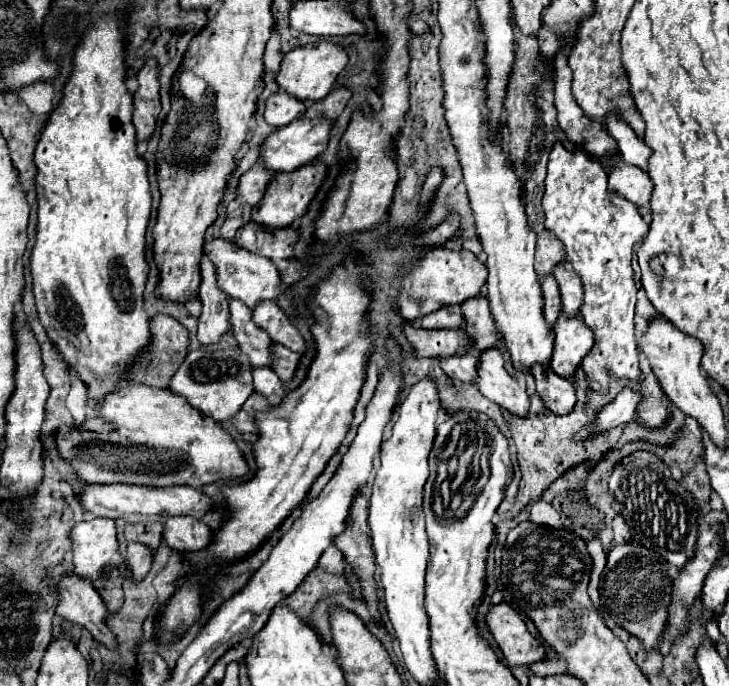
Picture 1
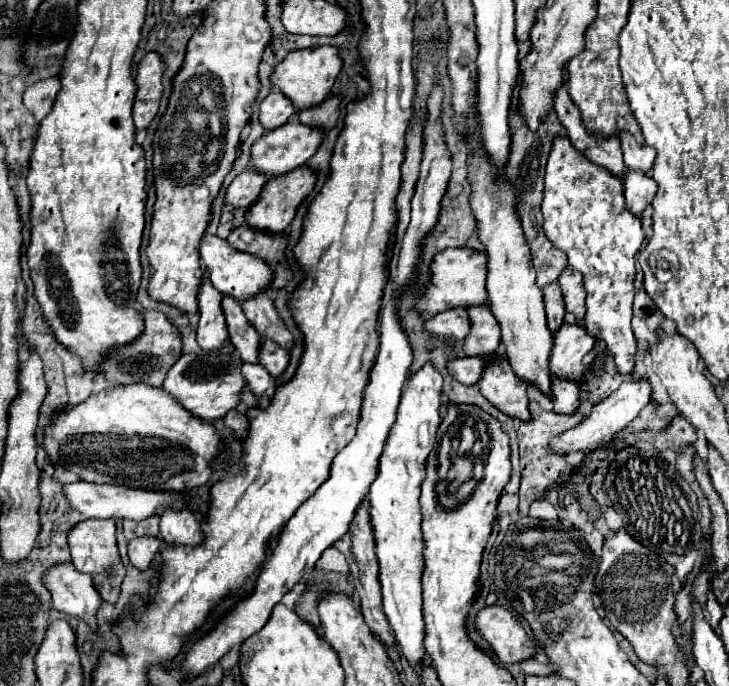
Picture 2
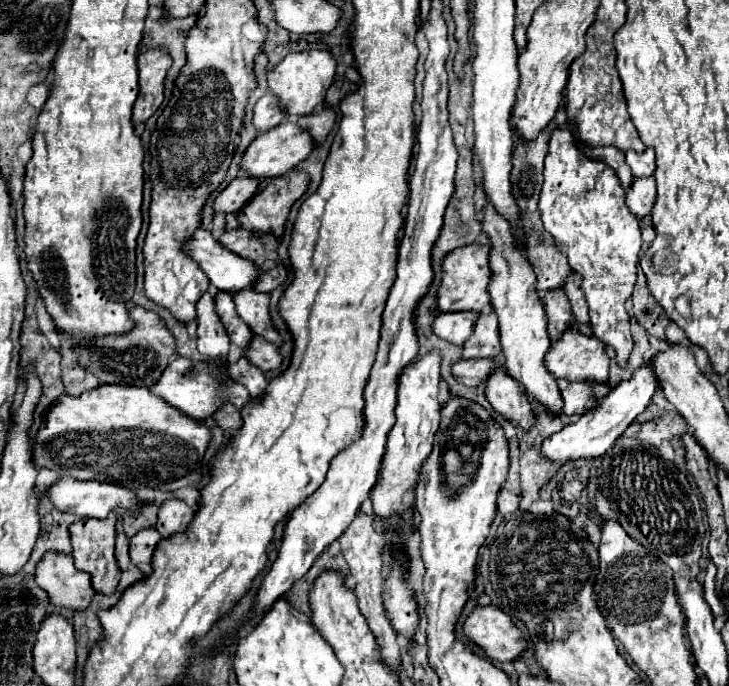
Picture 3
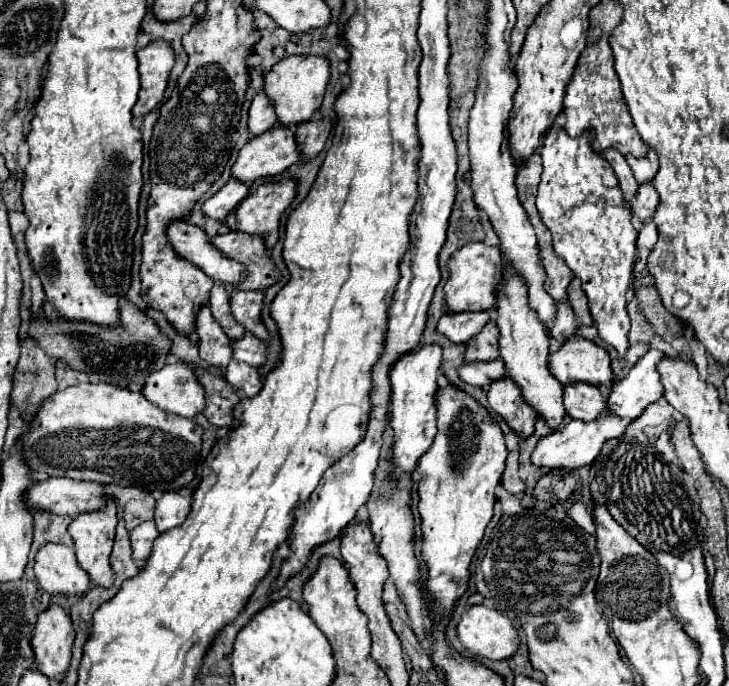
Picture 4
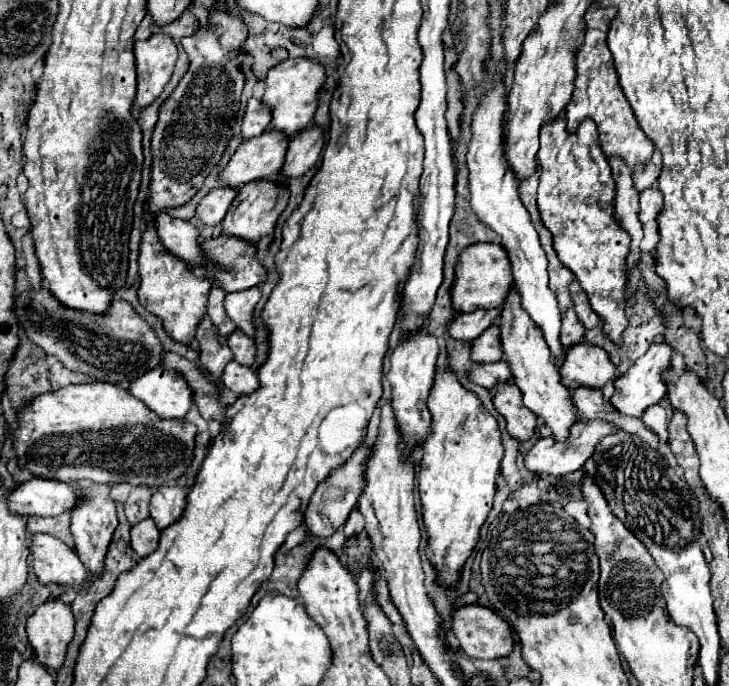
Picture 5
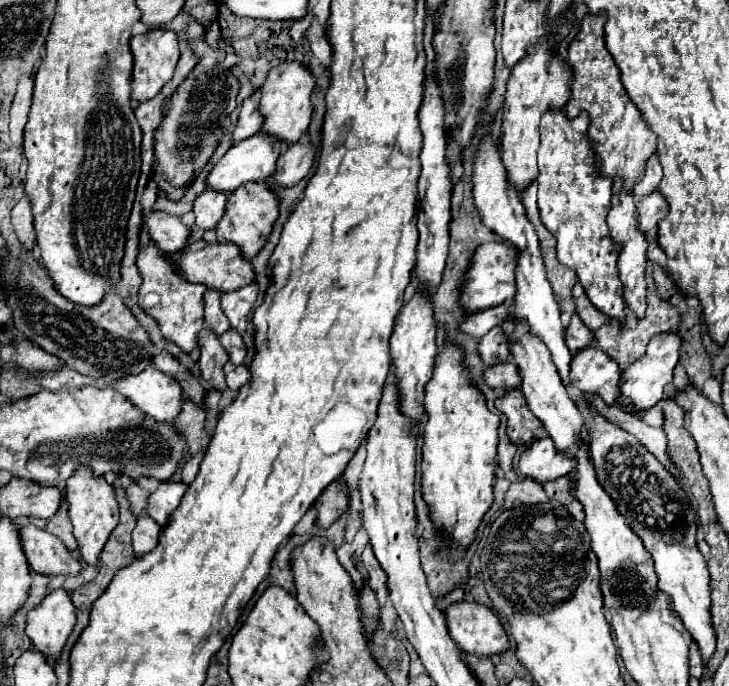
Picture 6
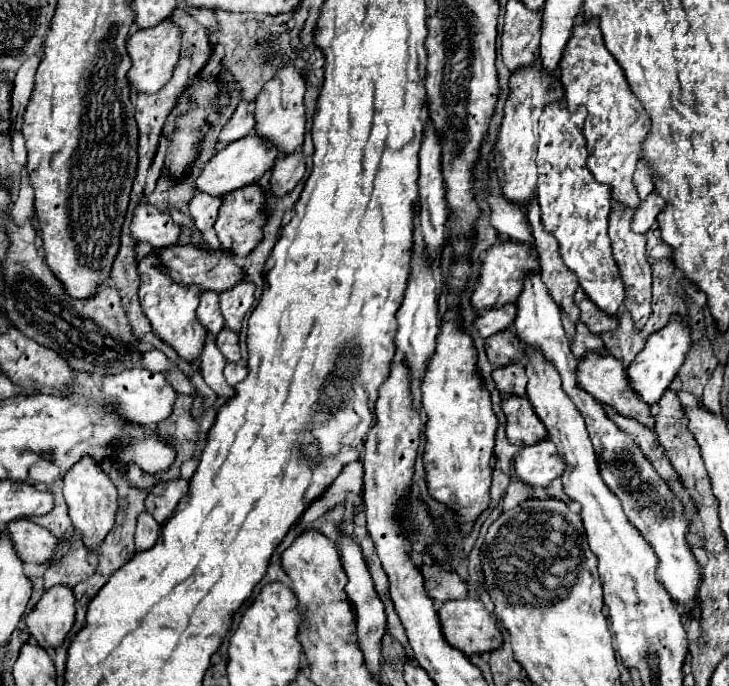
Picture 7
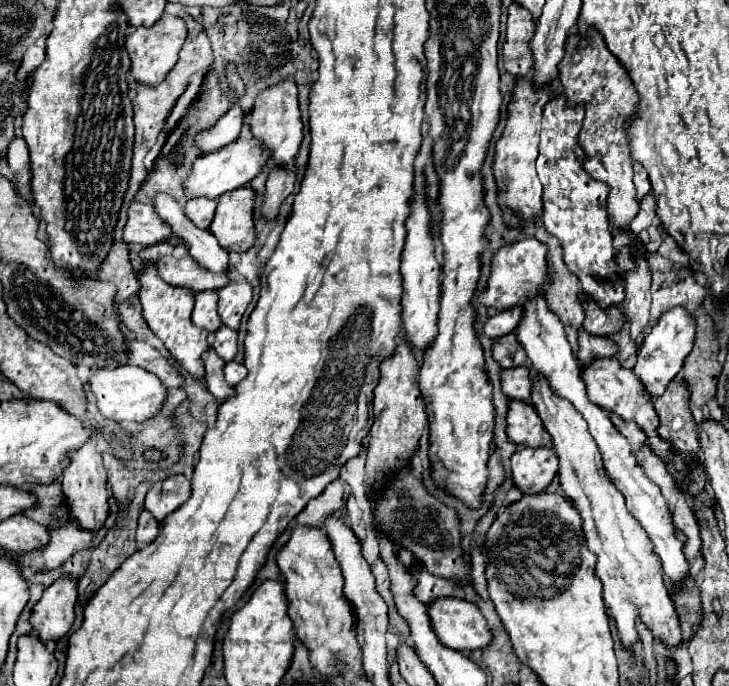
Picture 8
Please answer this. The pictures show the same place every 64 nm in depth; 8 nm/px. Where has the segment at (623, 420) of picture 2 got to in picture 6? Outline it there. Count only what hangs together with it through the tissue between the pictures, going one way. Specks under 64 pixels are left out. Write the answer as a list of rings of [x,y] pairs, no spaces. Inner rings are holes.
[[[670,332],[670,334],[658,334],[648,342],[648,350],[642,358],[638,358],[634,364],[630,364],[620,378],[620,396],[618,396],[618,406],[622,410],[648,410],[654,404],[658,404],[664,396],[664,386],[672,382],[672,372],[674,366],[680,360],[680,344],[682,340]],[[550,438],[536,440],[520,456],[520,474],[536,482],[548,482],[570,474],[578,466],[576,456],[560,452]]]

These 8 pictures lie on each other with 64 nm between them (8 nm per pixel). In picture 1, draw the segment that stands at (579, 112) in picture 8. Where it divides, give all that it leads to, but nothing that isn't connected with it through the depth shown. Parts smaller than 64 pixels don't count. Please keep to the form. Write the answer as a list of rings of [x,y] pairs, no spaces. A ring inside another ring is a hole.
[[[554,144],[550,152],[542,208],[546,214],[546,228],[564,244],[568,260],[584,286],[580,316],[596,338],[594,348],[580,364],[590,380],[588,388],[606,394],[610,376],[642,382],[644,376],[640,372],[638,346],[634,340],[636,288],[630,260],[632,248],[646,236],[648,224],[634,204],[610,194],[606,170],[598,160],[590,160],[582,150],[568,152],[562,144]]]

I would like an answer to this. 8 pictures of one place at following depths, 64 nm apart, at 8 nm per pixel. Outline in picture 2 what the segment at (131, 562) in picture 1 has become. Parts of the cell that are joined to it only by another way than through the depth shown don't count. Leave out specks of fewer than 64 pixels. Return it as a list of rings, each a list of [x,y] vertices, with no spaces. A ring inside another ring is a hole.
[[[150,536],[130,540],[128,542],[128,558],[130,558],[132,566],[138,570],[148,570],[152,560],[154,560],[154,554],[160,548],[160,544],[162,544],[160,540],[150,538]]]

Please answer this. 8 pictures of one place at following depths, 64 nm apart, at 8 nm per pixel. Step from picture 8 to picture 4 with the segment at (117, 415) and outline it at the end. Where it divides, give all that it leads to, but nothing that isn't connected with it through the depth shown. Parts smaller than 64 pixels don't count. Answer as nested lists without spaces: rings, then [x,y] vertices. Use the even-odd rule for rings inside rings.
[[[186,362],[166,364],[162,370],[150,374],[142,392],[164,412],[178,416],[194,418],[206,408],[204,386],[198,382],[194,366]]]

